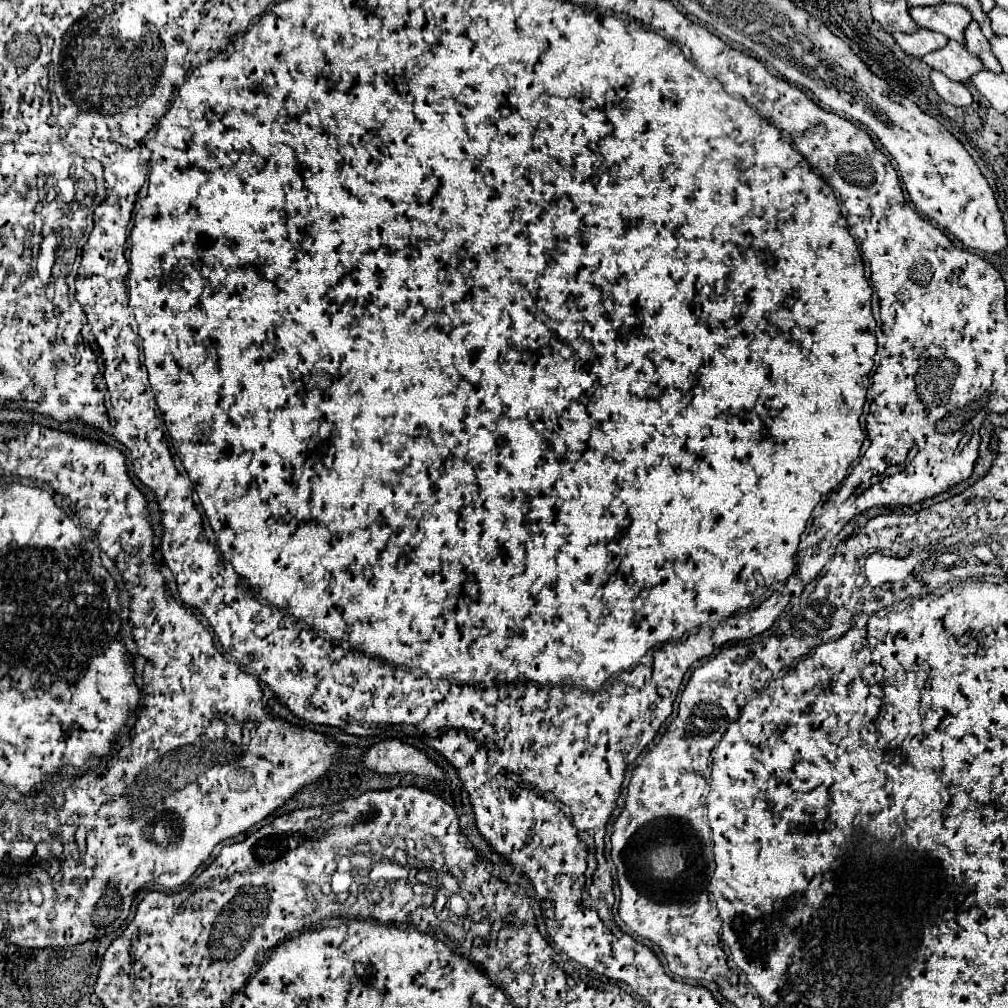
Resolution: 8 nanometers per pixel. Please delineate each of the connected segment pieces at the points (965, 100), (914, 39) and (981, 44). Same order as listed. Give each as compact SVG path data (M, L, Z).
M936 70L930 72L930 80L932 80L934 90L938 92L938 96L944 102L954 104L954 106L970 106L972 104L972 94L964 84L952 82L946 76L942 76L942 72L936 72Z
M918 30L914 34L902 34L902 32L896 32L892 34L894 40L898 42L898 46L910 54L910 56L916 56L916 58L922 58L926 56L928 52L934 52L938 48L944 48L948 38L938 34L938 32L932 32L932 30Z
M972 22L972 24L966 28L964 40L966 40L964 46L984 62L986 70L990 70L990 72L1002 72L1002 66L998 64L998 58L992 54L990 42L984 38L984 34L980 32L980 26L978 26L976 22Z

